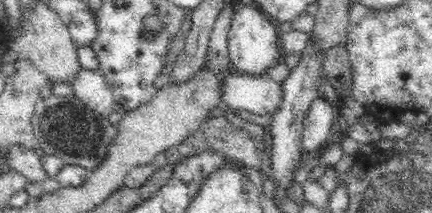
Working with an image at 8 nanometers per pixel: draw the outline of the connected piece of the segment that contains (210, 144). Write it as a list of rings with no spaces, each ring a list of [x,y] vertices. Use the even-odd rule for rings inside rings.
[[[210,115],[207,120],[204,120],[199,128],[191,133],[183,142],[176,145],[179,153],[182,156],[193,156],[197,152],[203,152],[203,150],[220,150],[222,154],[240,160],[240,162],[247,167],[253,167],[261,173],[265,173],[267,177],[271,179],[271,162],[266,153],[261,153],[257,150],[254,140],[250,134],[241,128],[231,124],[228,119],[224,117],[214,117]]]

